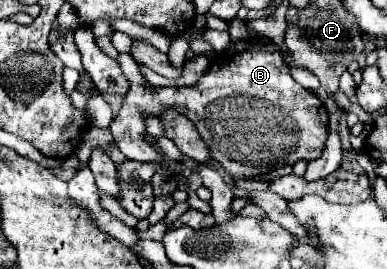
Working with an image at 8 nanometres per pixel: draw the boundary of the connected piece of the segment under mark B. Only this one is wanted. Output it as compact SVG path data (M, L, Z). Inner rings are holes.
M257 38L233 42L227 50L215 56L209 72L205 72L195 86L187 88L169 86L153 88L149 92L143 88L143 76L139 72L139 66L129 54L119 54L117 64L127 76L131 88L125 94L125 104L121 112L113 118L109 126L115 144L129 158L117 164L119 196L115 198L135 218L147 218L153 210L155 196L151 176L155 174L155 166L157 172L169 174L167 162L143 140L145 122L141 118L141 112L157 116L163 106L169 106L185 114L205 140L211 156L221 162L235 180L265 174L271 166L281 166L281 158L319 158L323 152L323 142L327 140L329 132L329 114L323 102L317 98L315 92L295 82L289 66L285 66L275 46L261 44Z

